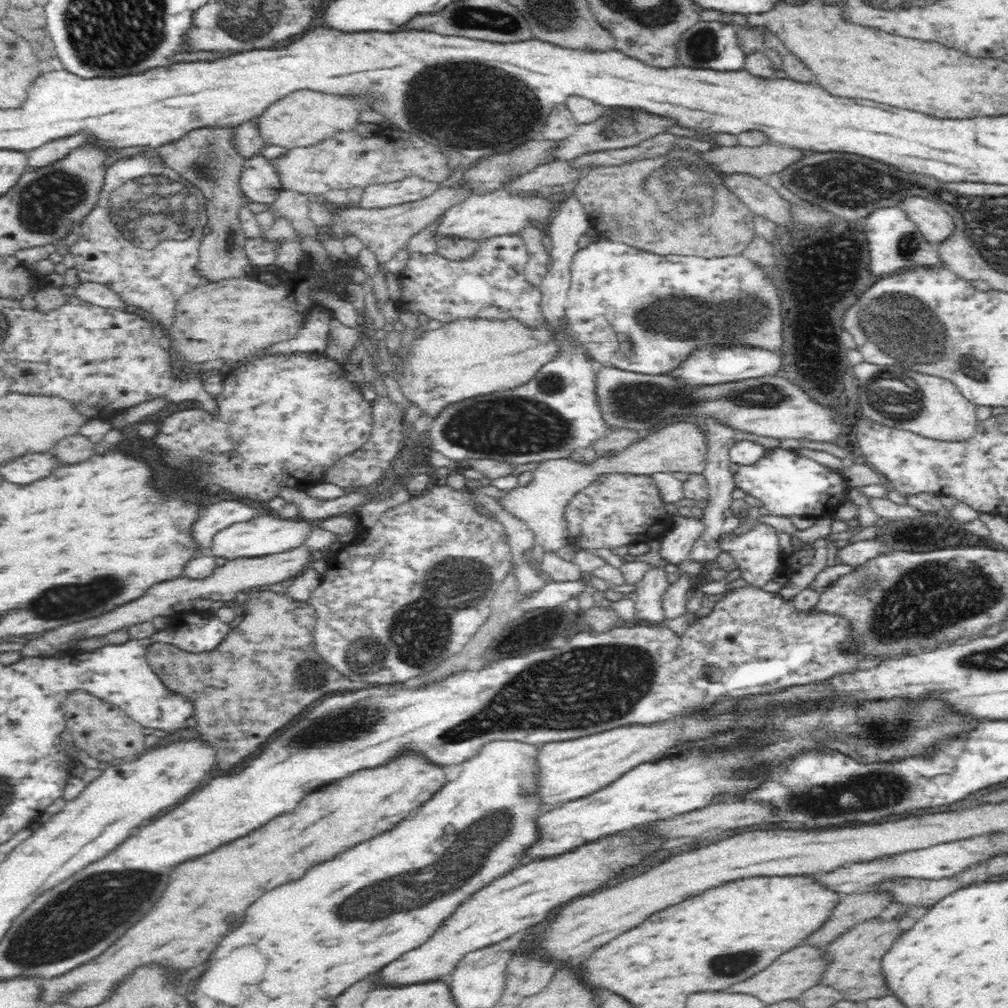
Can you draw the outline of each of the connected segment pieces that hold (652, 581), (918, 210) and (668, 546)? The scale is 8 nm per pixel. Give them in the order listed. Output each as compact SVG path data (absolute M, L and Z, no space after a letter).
M652 565L644 578L634 585L636 618L656 625L664 624L665 616L661 598L668 587L667 574L663 566Z
M908 196L900 200L896 207L900 207L924 238L934 245L951 236L955 228L952 217L938 203L927 198Z
M674 516L672 518L672 528L670 528L670 532L666 534L666 538L662 542L660 554L668 562L678 565L678 562L682 562L682 560L688 558L688 554L692 551L696 540L702 538L704 532L706 532L704 520Z

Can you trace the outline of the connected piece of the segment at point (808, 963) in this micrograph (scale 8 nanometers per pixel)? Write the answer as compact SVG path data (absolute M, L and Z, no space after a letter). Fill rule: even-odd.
M810 945L798 946L798 948L782 954L776 962L772 962L766 970L758 972L756 976L752 976L752 978L748 978L740 984L732 984L732 988L728 988L726 992L734 990L734 992L742 992L742 994L752 994L752 996L760 998L766 1006L772 1006L772 1004L778 1004L786 1000L797 1000L806 990L810 990L820 983L824 966L824 954L818 952L816 947Z

